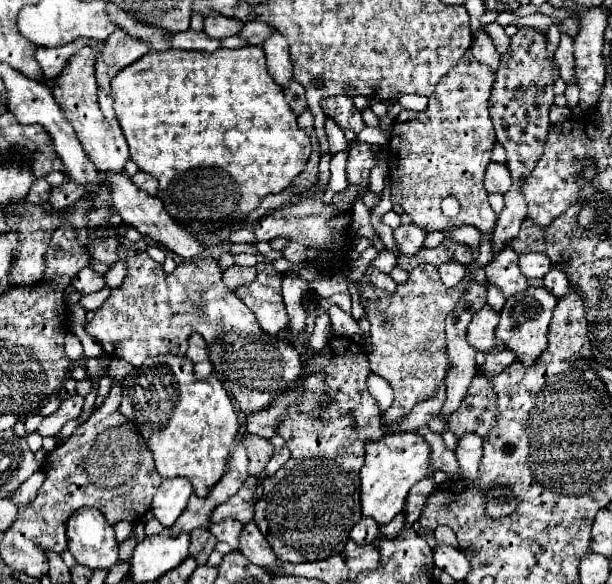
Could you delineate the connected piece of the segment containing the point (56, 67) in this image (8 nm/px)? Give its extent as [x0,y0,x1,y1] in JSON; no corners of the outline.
[34,39,104,79]

